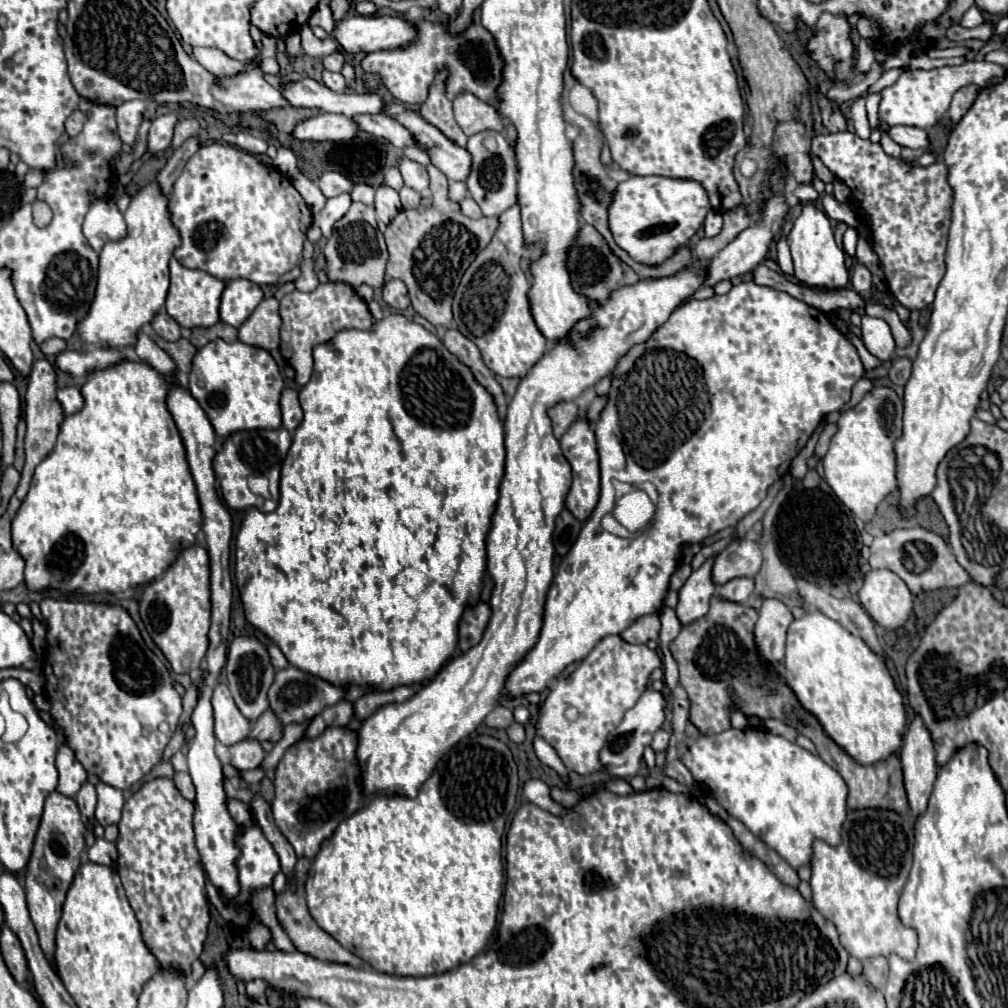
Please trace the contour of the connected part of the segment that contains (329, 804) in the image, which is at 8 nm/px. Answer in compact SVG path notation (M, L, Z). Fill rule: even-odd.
M329 727L317 739L297 741L285 751L275 771L275 799L271 803L271 811L273 811L275 825L283 835L297 835L299 829L305 829L307 859L313 859L321 849L321 843L335 833L337 825L341 823L341 811L343 811L343 819L347 819L363 805L361 787L357 779L359 779L359 767L355 759L355 733L347 731L345 727Z

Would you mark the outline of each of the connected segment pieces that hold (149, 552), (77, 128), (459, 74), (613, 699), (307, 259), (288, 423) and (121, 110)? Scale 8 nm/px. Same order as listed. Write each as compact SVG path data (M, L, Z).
M123 359L113 367L93 369L91 373L87 373L87 379L79 391L85 401L83 409L73 415L67 415L63 419L63 423L59 427L57 445L37 465L33 481L31 481L31 489L29 489L25 501L21 503L17 517L13 521L11 535L13 535L15 549L23 555L23 559L27 563L25 565L25 583L29 589L39 591L45 587L53 587L53 589L61 589L61 591L79 591L79 593L89 593L89 595L91 593L121 593L121 591L127 591L131 585L147 585L149 579L159 577L175 561L175 555L179 553L181 547L193 545L195 537L203 525L203 513L201 513L201 505L197 499L193 475L189 471L183 439L181 439L177 425L167 409L169 383L163 379L163 375L157 369L153 369L145 361Z
M75 111L75 113L65 121L65 131L67 131L71 137L79 135L79 133L81 133L81 129L83 129L85 119L87 119L87 117L85 117L81 111Z
M411 17L403 19L409 21L413 27L417 27L419 35L407 47L369 53L361 63L361 67L367 73L379 73L383 77L385 87L395 99L403 101L405 105L421 105L423 99L427 99L427 87L431 85L435 71L447 67L451 71L451 83L447 83L447 93L451 95L451 99L457 93L467 91L487 103L497 103L495 91L503 79L501 77L503 61L499 59L495 39L491 39L489 31L483 31L479 23L477 25L473 23L463 35L451 37L447 35L443 23L431 23L427 19L411 19Z
M619 635L601 639L571 673L571 677L557 679L553 683L541 707L537 735L547 739L567 769L579 775L601 773L603 763L599 759L599 751L603 749L607 735L619 725L619 719L623 719L625 711L637 703L645 691L649 675L661 665L659 653L647 645L625 643Z
M305 241L305 251L303 251L303 263L301 263L301 275L299 279L295 279L295 287L299 291L313 291L319 281L317 281L317 275L313 271L313 261L311 261L311 255L313 255L313 245L309 241Z
M285 389L281 395L281 413L283 413L283 427L295 433L299 423L303 421L303 411L299 407L299 397L295 389Z
M139 99L127 101L117 107L117 133L123 143L127 145L135 143L137 129L143 119L143 111L145 111L145 103Z

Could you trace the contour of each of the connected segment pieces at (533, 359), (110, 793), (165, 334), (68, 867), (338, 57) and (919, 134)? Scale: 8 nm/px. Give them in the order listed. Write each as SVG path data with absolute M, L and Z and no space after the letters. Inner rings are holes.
M515 205L515 207L507 209L499 217L499 221L501 221L501 225L499 225L497 233L493 235L491 243L487 245L485 251L481 251L475 257L475 261L469 265L469 269L465 271L461 283L459 283L457 291L455 291L455 297L453 297L453 327L479 347L483 363L495 375L501 375L501 377L525 377L531 371L531 367L545 355L547 341L543 339L543 335L535 327L535 321L531 319L531 311L529 311L529 303L527 303L529 281L527 281L525 273L519 267L519 259L527 251L527 247L523 243L523 233L521 233L519 207Z
M97 783L97 809L95 809L95 819L107 827L113 823L119 823L121 819L121 809L125 805L125 795L121 789L115 789L107 783Z
M159 311L159 313L153 317L151 325L153 325L153 331L155 331L157 335L161 335L163 339L167 339L167 341L177 341L177 339L181 337L181 327L179 327L179 323L177 323L173 317L169 317L167 311Z
M53 791L45 799L45 811L41 817L41 825L39 825L39 831L35 837L33 853L31 853L31 859L27 865L27 875L25 875L25 893L27 893L29 913L31 913L31 919L35 923L37 933L39 933L41 949L43 949L43 953L51 965L55 963L55 931L57 931L61 909L63 909L65 893L67 893L67 889L69 889L69 885L71 885L71 881L79 869L81 851L85 849L83 833L85 833L85 825L81 821L75 799L61 795L59 791ZM47 875L57 877L61 881L61 885L55 889L45 887Z
M339 51L333 53L333 55L323 57L323 69L327 69L327 71L341 71L341 67L343 67L343 55Z
M891 127L889 135L901 147L909 147L909 149L929 147L929 135L925 129L919 129L919 127Z

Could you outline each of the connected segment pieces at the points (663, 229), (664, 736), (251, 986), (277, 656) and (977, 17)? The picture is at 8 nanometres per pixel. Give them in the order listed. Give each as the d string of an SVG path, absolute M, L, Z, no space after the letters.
M631 177L617 185L611 197L607 215L609 215L609 231L615 243L623 251L627 251L627 255L633 261L643 263L647 267L659 267L665 263L665 259L675 255L679 249L689 247L691 237L697 233L699 227L703 227L705 215L709 211L711 211L711 205L709 205L707 193L695 181L681 181L681 179L667 179L667 177Z
M659 729L659 731L655 733L655 737L653 737L653 743L651 743L653 751L655 751L655 753L665 751L667 745L669 745L669 737L671 737L671 735L669 735L665 729Z
M253 979L247 983L247 995L253 999L261 999L265 995L265 989L267 989L267 983L263 979Z
M276 645L269 646L268 652L271 657L271 662L277 670L283 669L288 666L286 657Z
M974 4L963 15L960 25L964 28L974 28L984 22L981 10Z

